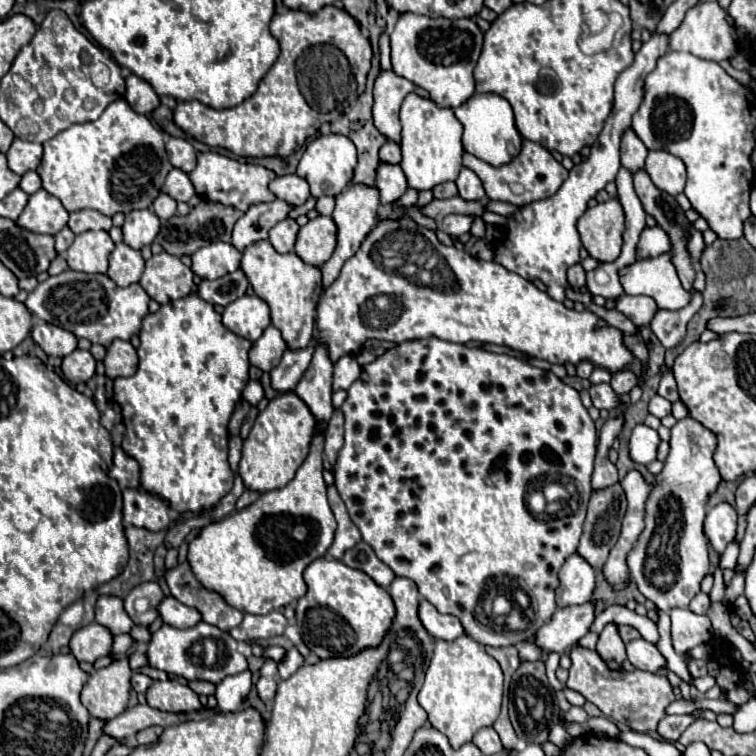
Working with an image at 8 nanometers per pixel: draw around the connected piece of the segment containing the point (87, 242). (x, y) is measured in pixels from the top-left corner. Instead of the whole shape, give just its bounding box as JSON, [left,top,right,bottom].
[66,232,114,274]

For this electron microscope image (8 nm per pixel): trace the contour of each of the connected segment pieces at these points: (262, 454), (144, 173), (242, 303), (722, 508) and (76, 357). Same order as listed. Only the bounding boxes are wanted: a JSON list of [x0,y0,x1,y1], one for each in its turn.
[[238,392,316,492],[36,100,172,216],[222,296,270,342],[704,502,738,552],[62,348,96,384]]

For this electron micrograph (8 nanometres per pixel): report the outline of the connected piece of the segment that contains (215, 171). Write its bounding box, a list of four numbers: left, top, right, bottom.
[190,152,276,212]

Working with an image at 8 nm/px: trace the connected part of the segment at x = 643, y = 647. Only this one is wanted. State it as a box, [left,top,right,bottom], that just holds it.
[626,638,666,672]

